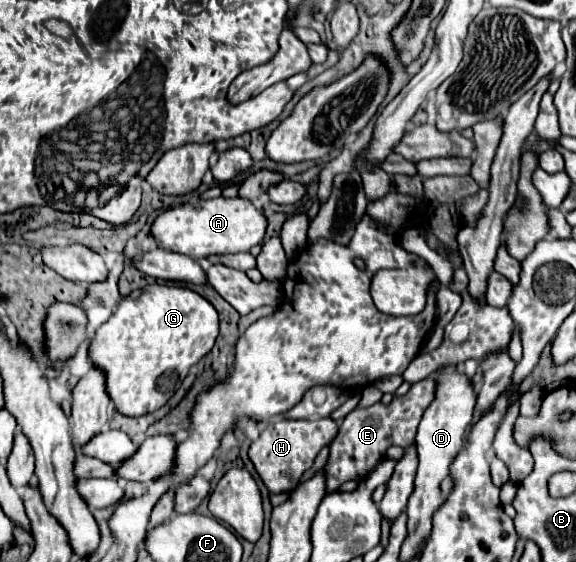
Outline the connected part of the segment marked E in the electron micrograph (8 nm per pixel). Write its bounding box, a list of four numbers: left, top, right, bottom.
[326,378,436,492]

